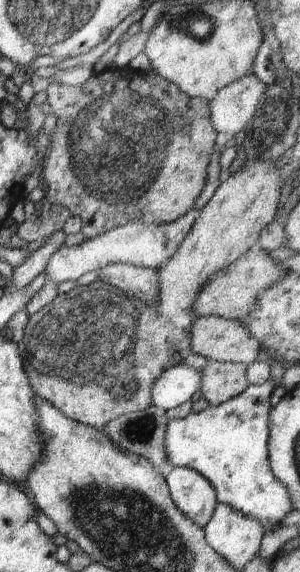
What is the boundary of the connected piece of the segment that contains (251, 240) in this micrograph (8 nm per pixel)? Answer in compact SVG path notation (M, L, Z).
M265 159L245 161L237 172L222 182L211 200L200 210L200 215L169 264L157 270L160 284L155 305L146 305L109 282L98 280L58 294L47 306L31 315L25 326L25 336L17 345L23 370L34 393L67 418L97 430L102 430L121 415L142 411L151 405L150 390L155 379L165 369L184 363L191 353L190 328L195 318L192 304L198 290L216 270L224 269L245 256L251 248L257 247L260 232L275 220L278 213L281 187L282 176L280 169L275 167L275 160Z

